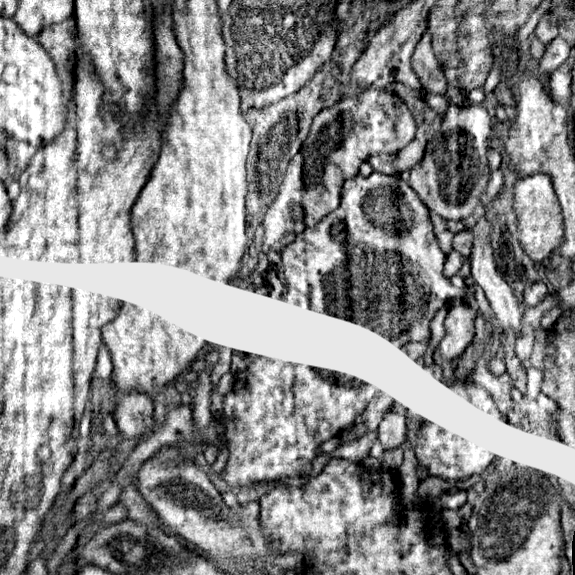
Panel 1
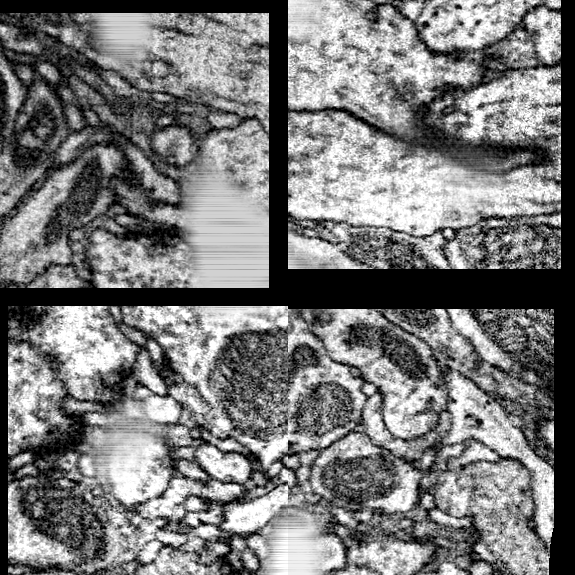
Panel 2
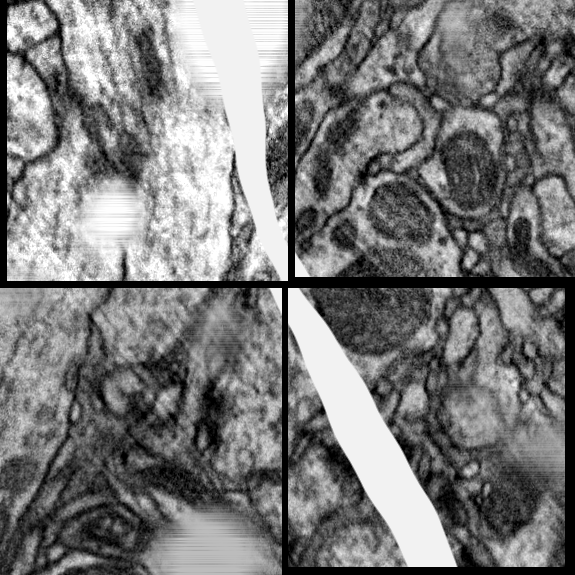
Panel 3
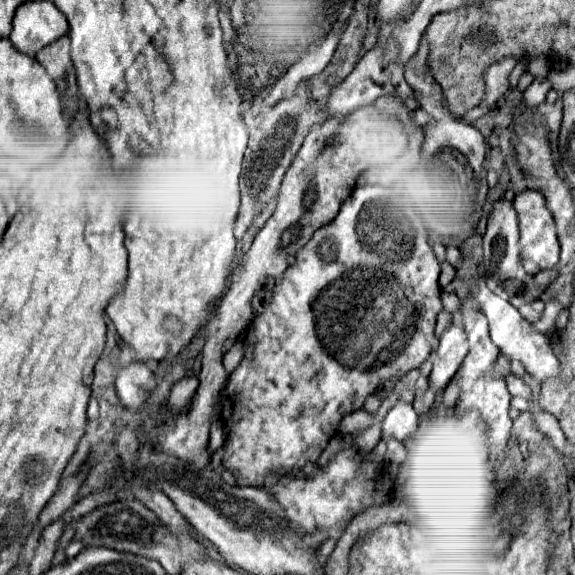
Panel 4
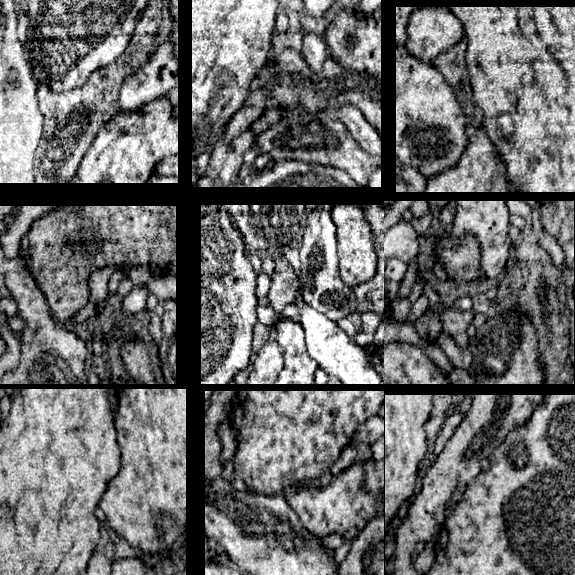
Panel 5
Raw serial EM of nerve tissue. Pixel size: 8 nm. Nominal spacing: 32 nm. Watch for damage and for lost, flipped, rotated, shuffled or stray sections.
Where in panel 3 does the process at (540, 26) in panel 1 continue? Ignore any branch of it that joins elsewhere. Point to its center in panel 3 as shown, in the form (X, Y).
(555, 47)

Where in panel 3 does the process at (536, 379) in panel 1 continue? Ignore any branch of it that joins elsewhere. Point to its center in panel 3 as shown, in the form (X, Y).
(534, 385)

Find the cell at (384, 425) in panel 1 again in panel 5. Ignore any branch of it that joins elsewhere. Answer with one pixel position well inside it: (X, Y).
(401, 242)

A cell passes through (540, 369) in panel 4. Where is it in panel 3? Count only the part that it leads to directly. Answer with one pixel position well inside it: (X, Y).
(520, 315)

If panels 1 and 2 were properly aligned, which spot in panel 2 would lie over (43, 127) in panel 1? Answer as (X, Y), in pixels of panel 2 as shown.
(434, 28)

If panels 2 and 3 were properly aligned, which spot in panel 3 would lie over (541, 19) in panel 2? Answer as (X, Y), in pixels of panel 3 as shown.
(12, 35)

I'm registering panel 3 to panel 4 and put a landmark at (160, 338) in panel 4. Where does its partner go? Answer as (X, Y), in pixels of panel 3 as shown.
(144, 342)

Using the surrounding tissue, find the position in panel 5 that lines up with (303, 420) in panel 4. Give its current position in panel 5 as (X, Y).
(316, 428)

